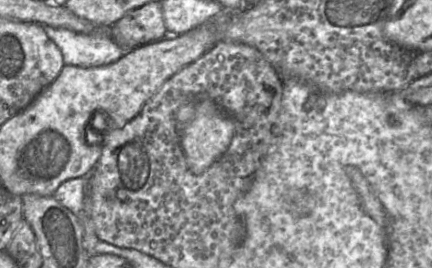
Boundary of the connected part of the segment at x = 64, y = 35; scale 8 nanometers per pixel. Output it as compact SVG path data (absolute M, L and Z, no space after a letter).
M42 26L47 36L60 49L64 65L83 68L105 66L127 53L114 43L105 29L92 34L80 34L65 28Z

